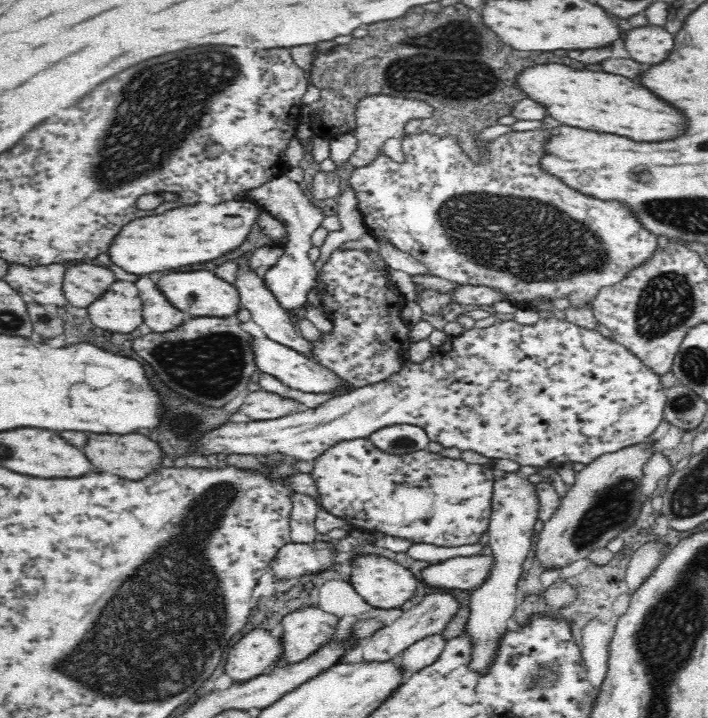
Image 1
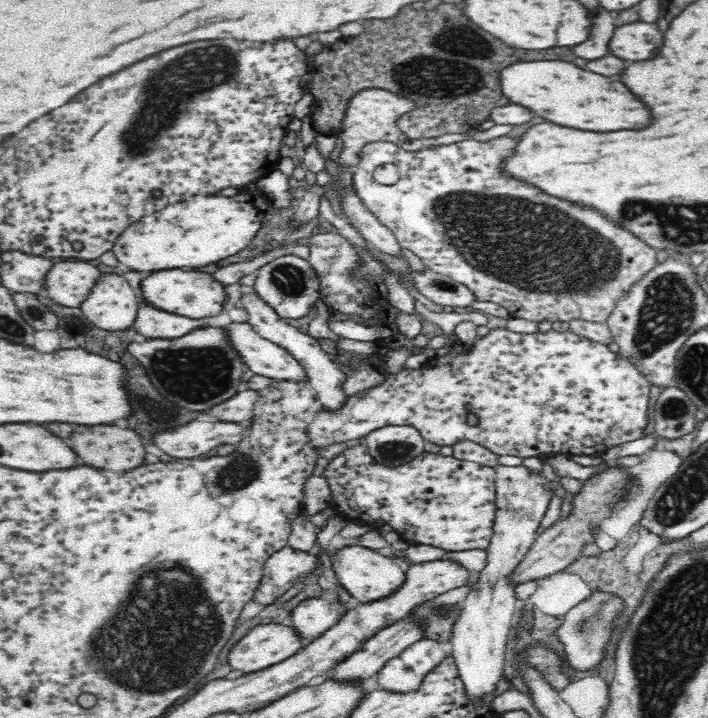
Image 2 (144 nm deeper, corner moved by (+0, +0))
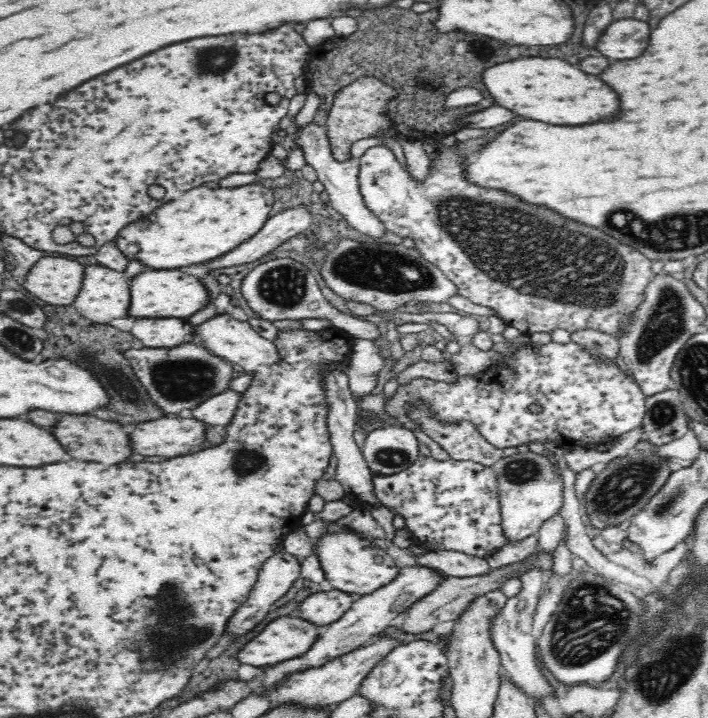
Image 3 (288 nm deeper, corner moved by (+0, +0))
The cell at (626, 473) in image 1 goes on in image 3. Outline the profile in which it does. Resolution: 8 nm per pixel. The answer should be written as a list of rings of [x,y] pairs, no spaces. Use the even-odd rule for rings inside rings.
[[[540,550],[534,552],[532,556],[528,556],[526,560],[522,562],[516,562],[516,564],[510,564],[510,566],[504,566],[504,568],[498,568],[498,570],[490,570],[488,574],[482,574],[482,576],[468,576],[468,578],[450,578],[446,582],[442,582],[442,586],[436,588],[436,592],[432,592],[428,598],[422,598],[422,602],[416,602],[410,610],[408,610],[408,618],[406,618],[406,624],[404,624],[404,630],[408,634],[418,634],[418,632],[426,632],[426,630],[432,630],[436,624],[440,622],[448,622],[448,620],[456,620],[460,618],[460,614],[468,608],[468,604],[486,594],[486,592],[492,592],[492,590],[498,590],[502,586],[504,580],[508,578],[520,578],[532,570],[540,570],[540,572],[550,572],[552,566],[554,566],[554,550]]]

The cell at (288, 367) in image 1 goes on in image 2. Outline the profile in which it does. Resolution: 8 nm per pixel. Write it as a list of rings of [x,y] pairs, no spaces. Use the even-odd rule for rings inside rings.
[[[248,322],[246,324],[228,324],[224,330],[228,330],[232,346],[236,346],[236,350],[242,354],[242,358],[246,360],[246,364],[250,366],[254,376],[266,376],[276,382],[310,384],[310,376],[304,370],[304,366],[300,364],[300,360],[296,360],[286,348],[282,348],[276,342],[270,342],[268,338],[262,338],[258,332],[254,332],[252,324],[248,324]]]

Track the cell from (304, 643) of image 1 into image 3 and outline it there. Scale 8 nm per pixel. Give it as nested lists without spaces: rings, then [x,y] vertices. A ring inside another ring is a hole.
[[[332,590],[332,592],[316,592],[308,596],[300,604],[300,620],[312,622],[316,628],[326,628],[340,620],[350,608],[352,608],[352,598],[346,592]]]

